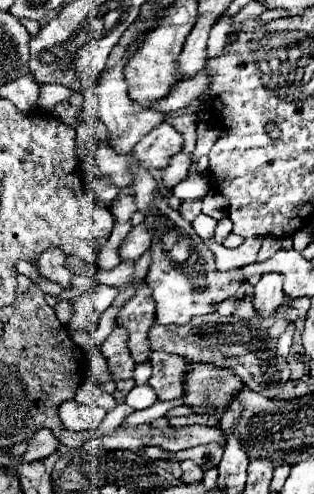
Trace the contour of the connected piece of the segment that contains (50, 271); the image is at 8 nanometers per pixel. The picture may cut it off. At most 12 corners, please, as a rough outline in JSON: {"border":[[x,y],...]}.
{"border":[[59,246],[39,256],[39,272],[51,282],[71,288],[73,272]]}

